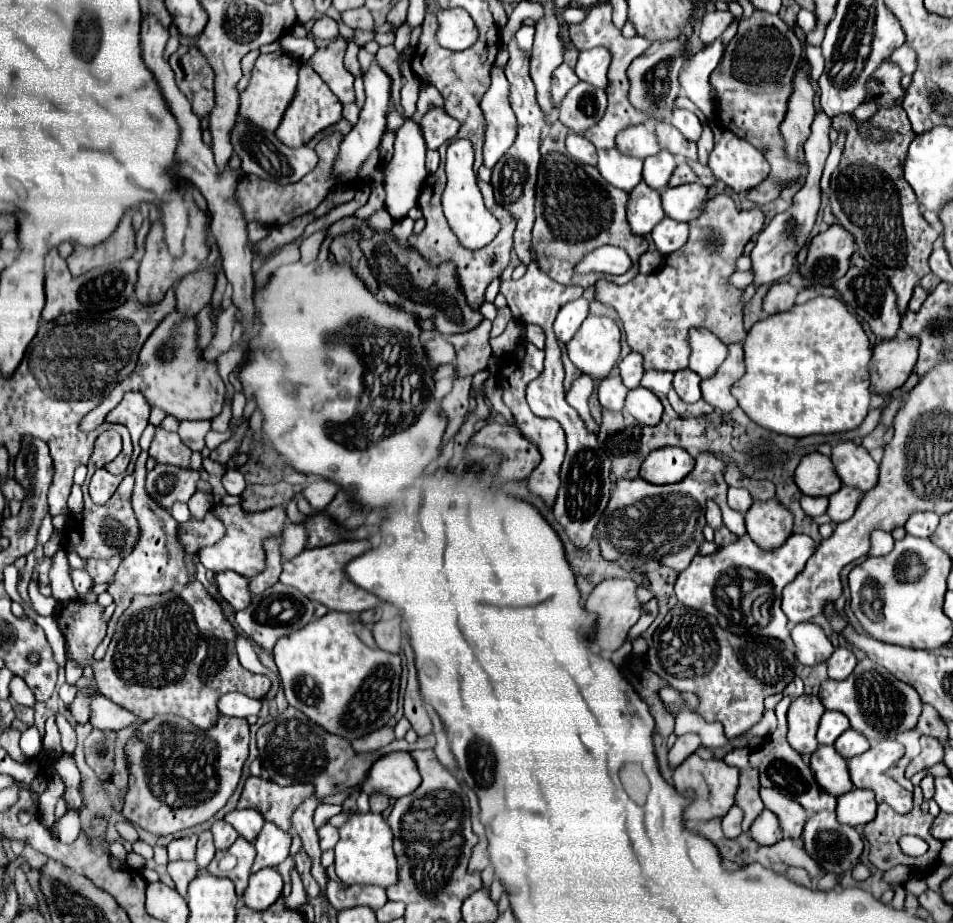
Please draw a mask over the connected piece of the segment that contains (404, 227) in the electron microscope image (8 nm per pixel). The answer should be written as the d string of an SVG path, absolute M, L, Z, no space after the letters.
M405 217L405 219L397 221L397 223L393 225L391 233L393 233L393 237L395 237L397 241L401 241L401 243L407 241L409 235L413 233L413 219L411 219L411 217Z

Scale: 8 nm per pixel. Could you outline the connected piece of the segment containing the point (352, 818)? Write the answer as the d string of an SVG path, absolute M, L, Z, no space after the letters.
M353 813L339 827L339 843L335 845L335 873L345 885L365 883L389 887L397 883L397 859L393 853L393 835L381 813Z

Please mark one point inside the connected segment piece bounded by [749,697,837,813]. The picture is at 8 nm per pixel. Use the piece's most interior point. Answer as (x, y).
(779, 766)

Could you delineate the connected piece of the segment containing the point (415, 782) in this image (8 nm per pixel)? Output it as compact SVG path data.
M409 751L389 753L379 757L369 769L369 777L363 783L365 793L383 793L399 799L413 793L421 785L421 775L411 759Z

